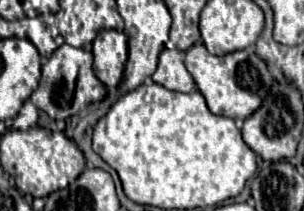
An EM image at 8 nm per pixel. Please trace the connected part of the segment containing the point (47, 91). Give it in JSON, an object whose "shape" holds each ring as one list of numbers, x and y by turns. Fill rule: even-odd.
{"shape":[[64,44,42,66,42,78,40,78,38,88,32,92,30,102,36,104,40,110,44,110,50,118,64,120,64,118,78,114,80,110,84,110,92,104,102,102,104,96,106,96,106,88,94,76,94,70,92,70,92,54,82,48,74,48,74,46]]}

